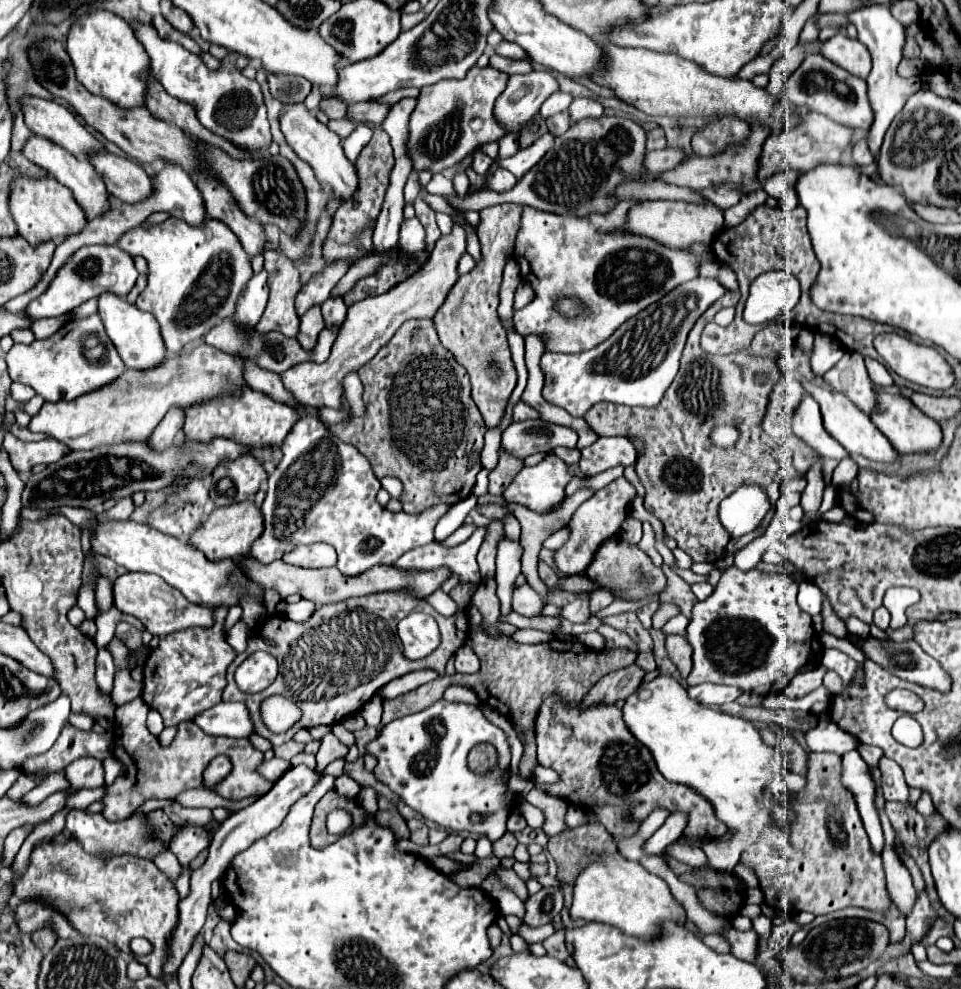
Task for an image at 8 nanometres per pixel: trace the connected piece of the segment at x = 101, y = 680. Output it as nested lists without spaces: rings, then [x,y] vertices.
[[[99,650],[99,654],[97,654],[97,686],[99,686],[99,692],[111,694],[113,674],[115,674],[115,670],[103,670],[103,650]]]

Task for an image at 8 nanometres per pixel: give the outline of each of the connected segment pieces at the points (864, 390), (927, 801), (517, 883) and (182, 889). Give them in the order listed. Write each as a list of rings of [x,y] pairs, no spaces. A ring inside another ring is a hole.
[[[845,352],[845,356],[839,360],[837,366],[833,366],[827,374],[825,380],[849,396],[863,412],[871,414],[871,410],[877,406],[875,392],[871,388],[871,378],[867,374],[867,368],[863,364],[863,356],[857,352]]]
[[[925,790],[921,792],[921,798],[917,800],[915,808],[917,808],[921,814],[925,814],[925,816],[929,816],[929,814],[933,814],[933,812],[935,812],[935,808],[933,808],[933,802],[931,802],[931,796],[929,796]]]
[[[499,870],[497,872],[501,876],[501,880],[507,884],[507,888],[511,888],[523,902],[529,898],[529,892],[527,892],[527,884],[525,880],[521,880],[513,870]]]
[[[183,866],[179,878],[175,880],[175,888],[177,888],[179,896],[185,896],[185,892],[189,892],[189,876],[191,876],[191,868]]]

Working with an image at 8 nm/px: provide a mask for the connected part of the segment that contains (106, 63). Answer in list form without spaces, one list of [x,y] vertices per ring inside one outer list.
[[[89,10],[79,16],[67,36],[67,52],[75,66],[77,80],[93,94],[113,100],[121,108],[141,106],[145,100],[145,80],[149,56],[139,40],[129,32],[129,24],[109,10]]]

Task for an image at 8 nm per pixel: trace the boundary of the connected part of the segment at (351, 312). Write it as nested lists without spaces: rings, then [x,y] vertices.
[[[453,224],[453,234],[441,236],[437,246],[431,252],[427,264],[411,278],[403,280],[399,286],[389,290],[387,294],[365,298],[359,304],[353,304],[347,310],[347,320],[333,344],[333,352],[325,364],[313,366],[313,362],[301,362],[281,374],[283,384],[307,406],[321,408],[339,408],[341,406],[341,380],[347,372],[359,370],[365,362],[369,362],[381,346],[385,346],[399,326],[411,318],[433,318],[435,312],[443,306],[449,290],[459,280],[457,262],[465,252],[465,230]]]

